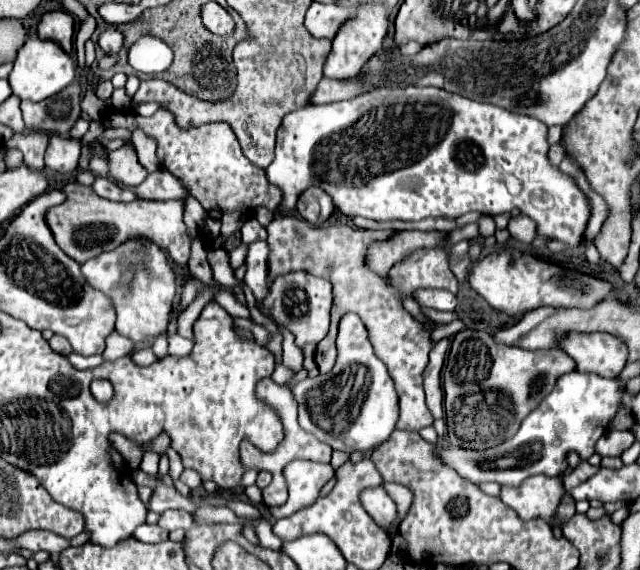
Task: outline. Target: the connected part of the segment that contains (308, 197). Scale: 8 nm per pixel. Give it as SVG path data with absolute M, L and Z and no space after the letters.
M310 187L300 195L296 209L304 221L308 221L310 225L320 225L332 215L334 203L330 195L326 195L326 191L318 187Z

